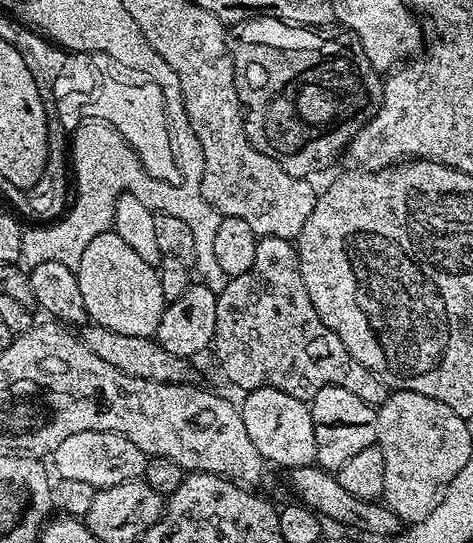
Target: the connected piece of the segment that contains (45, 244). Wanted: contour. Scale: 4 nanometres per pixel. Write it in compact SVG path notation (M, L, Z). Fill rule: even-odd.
M83 120L72 130L72 182L76 193L69 203L68 209L61 218L49 224L34 224L22 232L21 261L27 267L44 264L44 260L57 260L59 264L68 264L77 268L80 256L84 256L84 248L96 240L106 230L111 229L114 221L114 205L120 194L131 194L140 200L149 210L168 216L176 216L184 220L188 228L192 228L192 236L196 236L196 260L193 269L201 281L214 294L227 284L224 268L216 261L216 231L220 229L223 215L219 214L204 201L197 185L181 189L171 189L169 185L159 185L157 180L148 176L134 154L134 149L113 130L106 122Z

